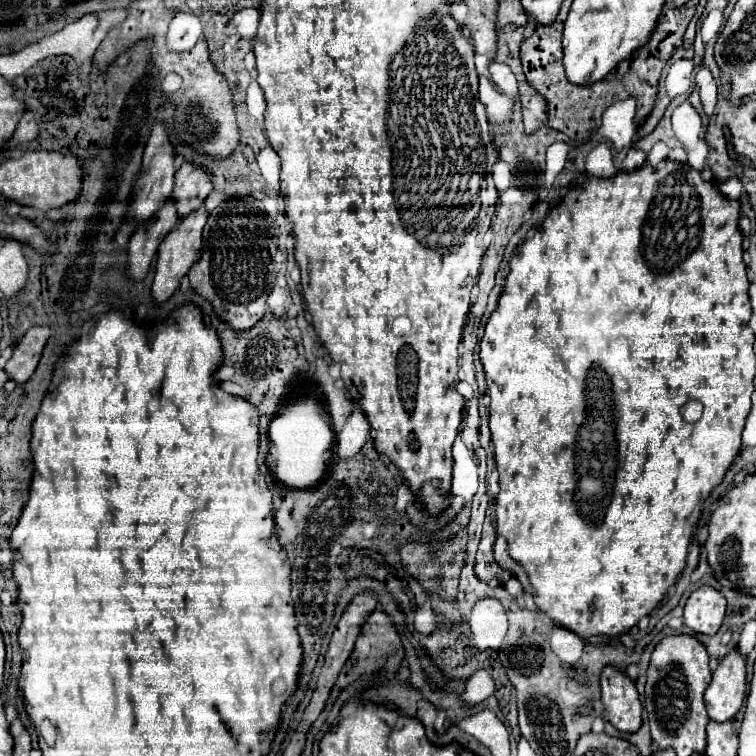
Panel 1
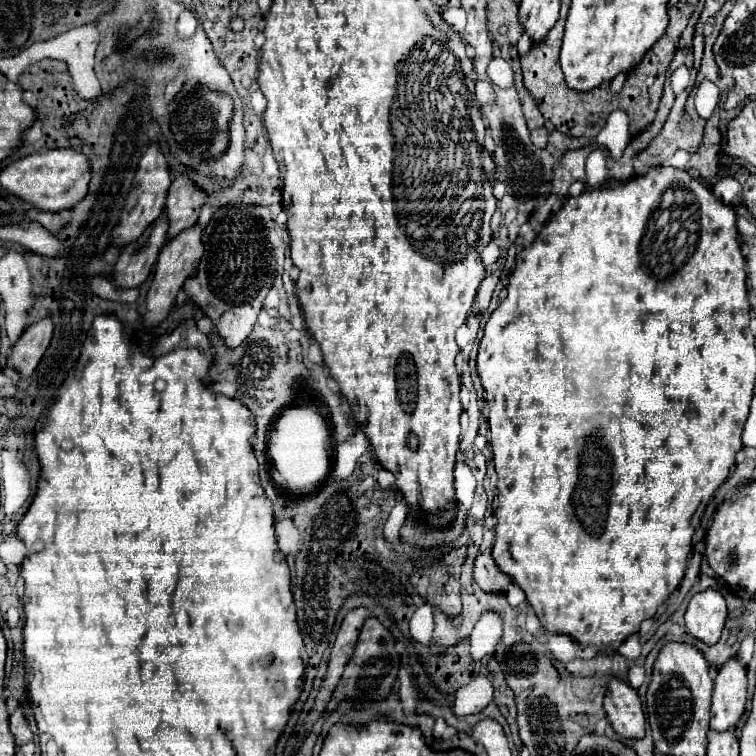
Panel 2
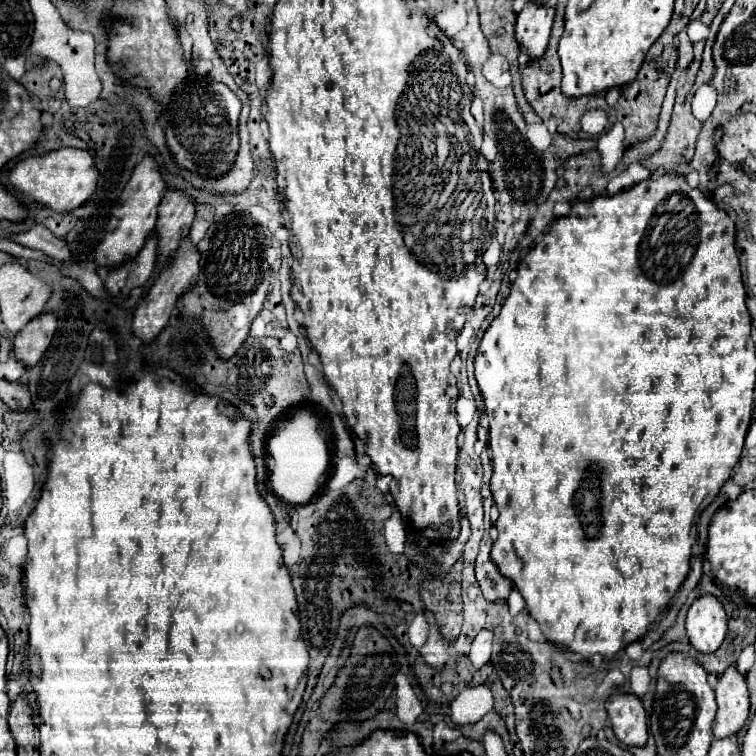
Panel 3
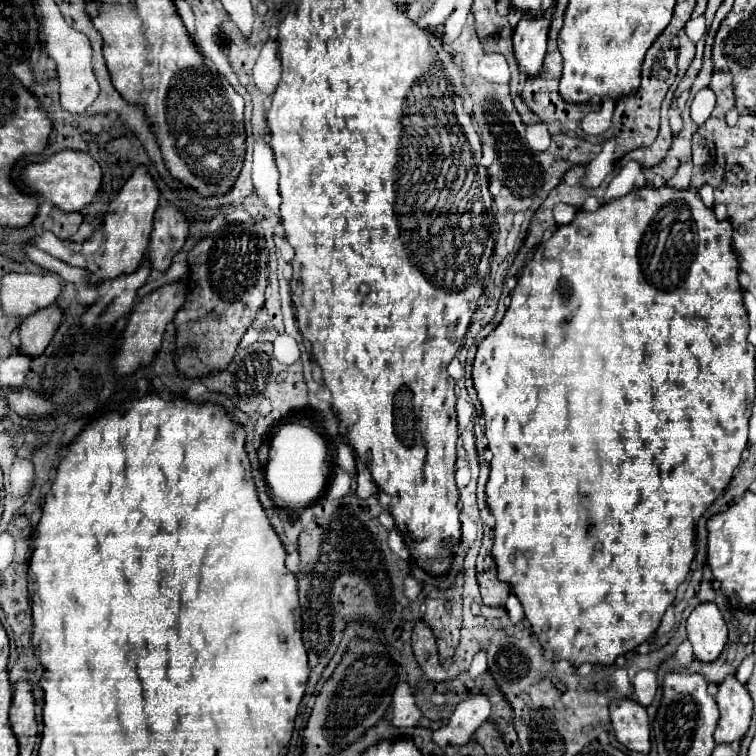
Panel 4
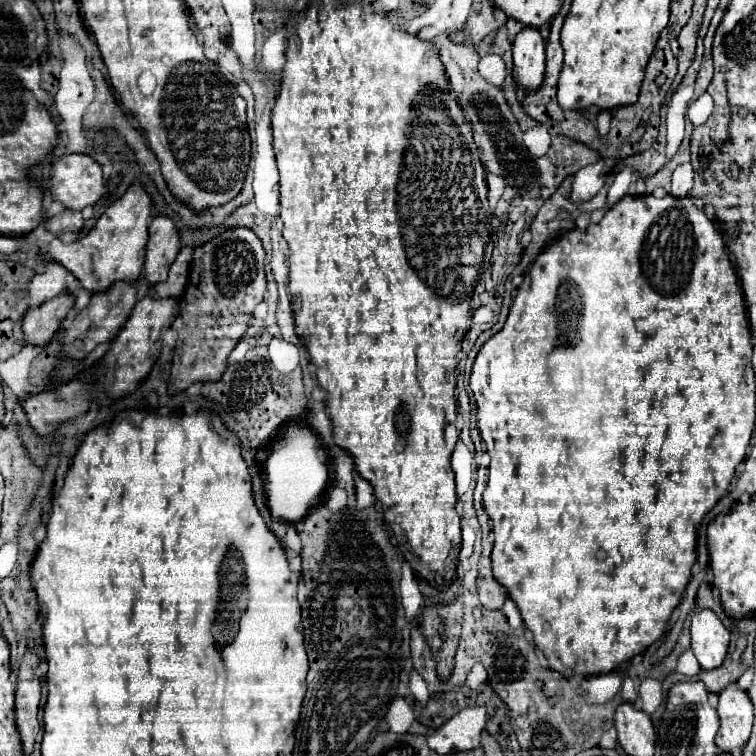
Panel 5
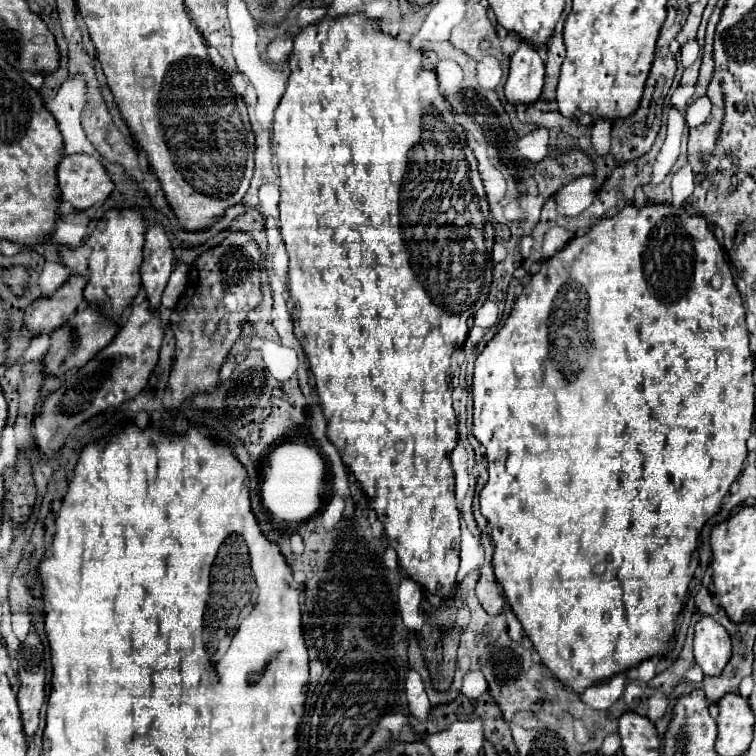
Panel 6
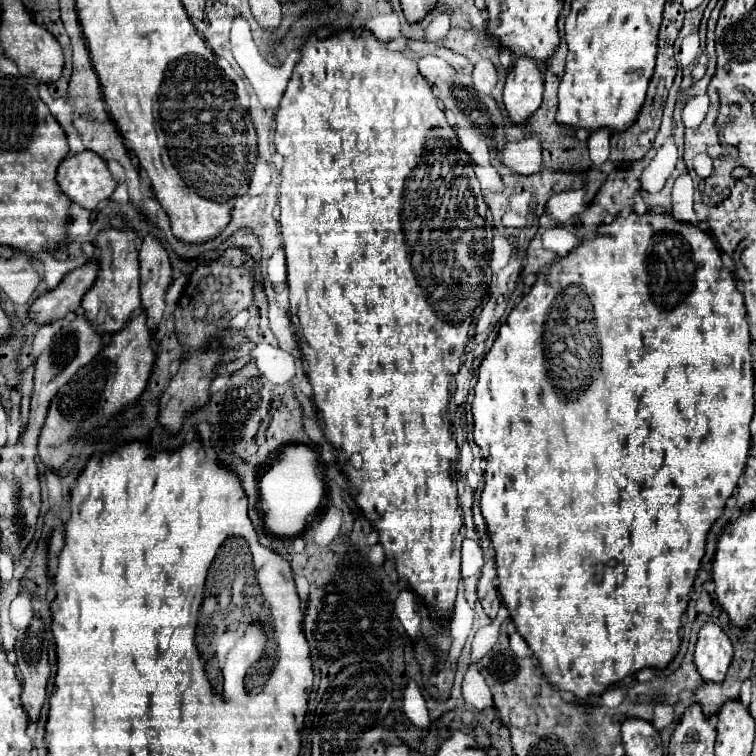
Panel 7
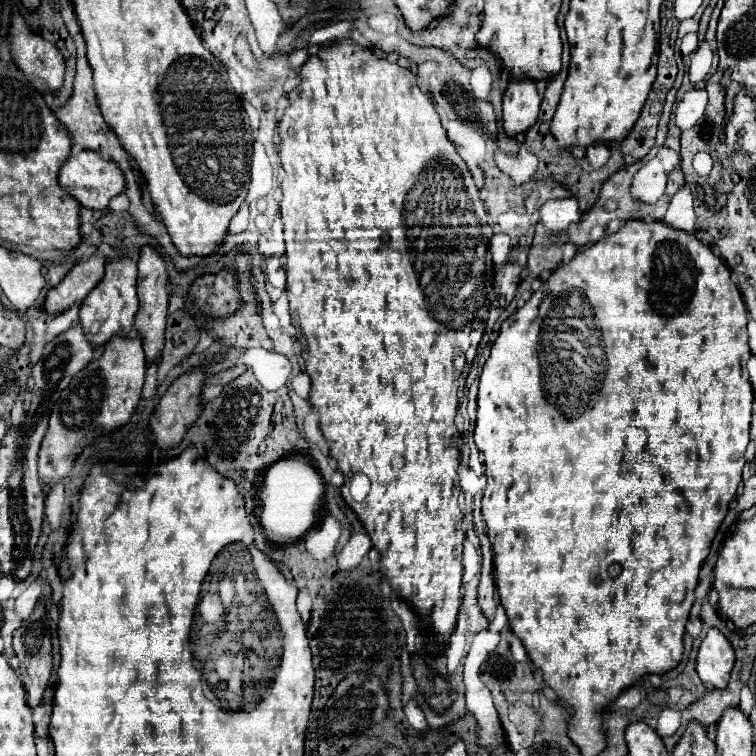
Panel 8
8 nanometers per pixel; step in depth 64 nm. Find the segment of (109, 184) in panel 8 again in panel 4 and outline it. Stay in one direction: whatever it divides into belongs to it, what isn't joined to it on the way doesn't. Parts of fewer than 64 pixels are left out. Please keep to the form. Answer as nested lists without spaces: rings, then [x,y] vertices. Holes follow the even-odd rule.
[[[62,150],[54,154],[50,160],[40,164],[28,164],[24,170],[24,184],[30,188],[30,192],[48,198],[54,206],[58,206],[64,212],[78,212],[86,204],[90,204],[100,190],[102,184],[102,170],[98,162],[78,150]]]

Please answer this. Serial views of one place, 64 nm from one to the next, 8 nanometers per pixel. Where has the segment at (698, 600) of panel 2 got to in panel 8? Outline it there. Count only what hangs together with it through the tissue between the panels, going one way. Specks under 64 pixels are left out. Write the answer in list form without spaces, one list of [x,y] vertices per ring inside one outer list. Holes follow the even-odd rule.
[[[712,628],[702,640],[696,658],[696,672],[700,680],[708,690],[720,690],[728,686],[732,666],[734,666],[734,648],[720,630]]]

